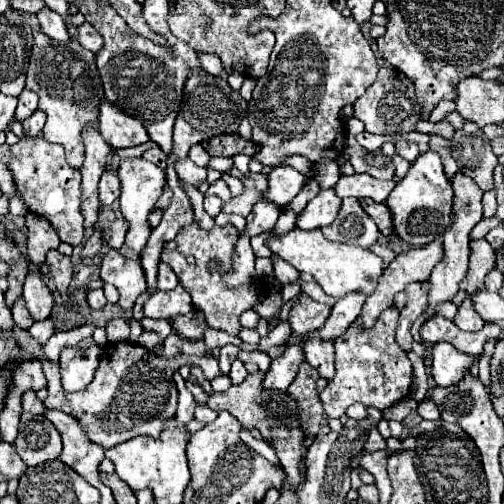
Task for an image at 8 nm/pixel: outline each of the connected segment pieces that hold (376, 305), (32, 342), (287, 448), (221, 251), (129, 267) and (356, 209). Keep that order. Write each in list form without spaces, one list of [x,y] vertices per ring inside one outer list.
[[[441,239],[433,241],[423,249],[409,249],[395,257],[391,265],[385,267],[379,277],[379,285],[373,295],[367,297],[363,305],[363,325],[371,325],[379,313],[393,305],[393,297],[405,289],[405,285],[415,281],[427,281],[431,269],[441,261],[443,245]]]
[[[13,327],[13,333],[19,347],[29,351],[31,357],[39,359],[43,365],[49,389],[45,407],[61,409],[73,415],[83,425],[85,435],[103,449],[111,449],[137,435],[159,437],[165,419],[171,419],[177,409],[177,387],[173,381],[173,373],[181,365],[200,367],[208,381],[222,374],[215,355],[207,349],[203,341],[183,341],[175,333],[171,333],[165,339],[163,357],[155,357],[145,347],[131,345],[129,341],[121,341],[127,345],[107,345],[101,351],[101,363],[91,385],[77,393],[65,393],[61,387],[61,369],[59,365],[49,363],[49,359],[43,353],[43,343],[31,337],[25,329]]]
[[[257,371],[257,373],[247,375],[247,379],[241,385],[233,385],[225,393],[209,395],[207,407],[211,407],[213,411],[225,409],[225,411],[233,413],[233,417],[237,417],[237,421],[245,429],[255,429],[255,425],[259,421],[267,421],[271,431],[273,431],[271,447],[277,451],[277,457],[279,457],[281,467],[287,475],[289,487],[297,489],[297,485],[299,485],[299,463],[301,463],[303,451],[305,451],[305,437],[303,437],[303,431],[299,429],[299,417],[297,417],[295,401],[291,401],[287,397],[287,393],[263,393],[263,387],[261,387],[263,377],[265,377],[265,373]]]
[[[195,223],[183,227],[177,237],[177,249],[169,251],[163,249],[161,253],[161,261],[167,263],[175,275],[179,277],[179,283],[183,287],[187,287],[187,291],[193,297],[193,305],[195,309],[201,309],[205,313],[207,325],[211,329],[219,329],[225,331],[229,335],[237,335],[241,329],[239,323],[239,315],[247,309],[253,309],[255,301],[265,293],[265,285],[257,283],[257,285],[247,285],[247,287],[239,287],[239,289],[227,289],[221,281],[221,277],[231,271],[231,249],[235,247],[237,241],[237,229],[233,225],[225,225],[225,227],[213,227],[211,231],[199,229]]]
[[[109,251],[103,257],[99,275],[105,283],[111,283],[119,289],[119,293],[121,293],[119,305],[125,311],[129,311],[135,305],[135,299],[147,291],[145,273],[143,273],[139,261],[123,259],[123,255],[117,251]]]
[[[347,197],[343,199],[337,219],[331,225],[323,227],[323,235],[329,241],[339,241],[369,249],[371,245],[375,245],[379,237],[379,229],[375,221],[371,221],[371,217],[363,213],[359,201],[355,197]]]

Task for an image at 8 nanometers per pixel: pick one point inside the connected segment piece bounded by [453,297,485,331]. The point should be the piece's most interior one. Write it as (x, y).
(466, 319)

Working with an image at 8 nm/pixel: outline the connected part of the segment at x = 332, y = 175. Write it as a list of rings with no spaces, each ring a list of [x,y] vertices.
[[[325,159],[325,161],[319,161],[315,167],[319,169],[319,187],[331,189],[339,179],[339,165],[335,161]]]

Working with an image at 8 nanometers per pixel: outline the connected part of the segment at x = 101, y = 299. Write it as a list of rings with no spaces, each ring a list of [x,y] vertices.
[[[93,289],[87,293],[87,303],[91,309],[99,311],[105,307],[105,295],[103,295],[103,289]]]

